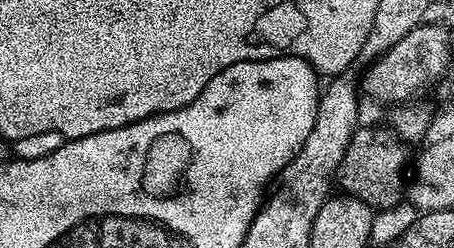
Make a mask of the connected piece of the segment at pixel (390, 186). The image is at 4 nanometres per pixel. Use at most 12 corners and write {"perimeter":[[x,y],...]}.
{"perimeter":[[359,128],[340,168],[347,194],[372,207],[403,196],[407,146]]}

